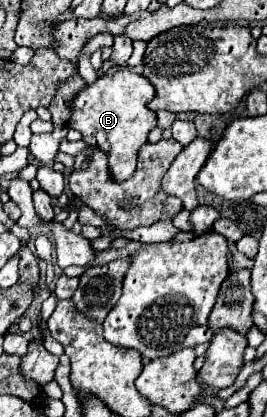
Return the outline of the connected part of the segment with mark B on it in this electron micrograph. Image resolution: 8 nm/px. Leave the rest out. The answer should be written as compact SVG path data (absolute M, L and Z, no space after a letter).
M120 68L112 74L98 76L92 84L86 84L70 102L72 116L68 126L78 130L82 136L96 138L98 148L108 156L112 176L120 182L130 178L130 174L136 170L136 154L146 142L148 132L156 126L156 114L146 106L154 94L152 84L144 76L128 68Z

